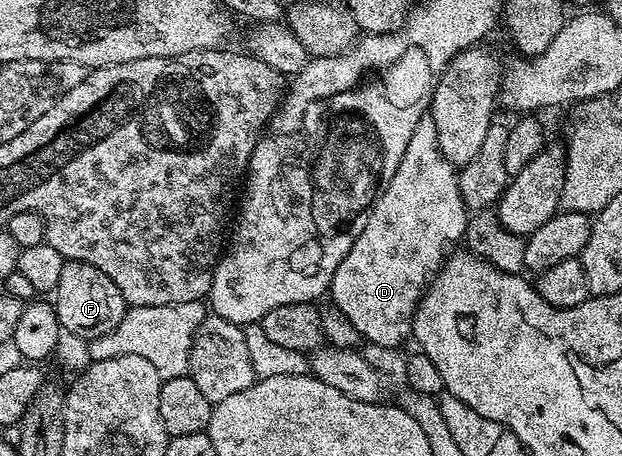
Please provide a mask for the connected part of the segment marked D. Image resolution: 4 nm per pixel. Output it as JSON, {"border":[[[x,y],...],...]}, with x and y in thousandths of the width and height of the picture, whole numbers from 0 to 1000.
{"border":[[[682,254],[670,281],[664,281],[664,298],[658,298],[651,342],[645,342],[645,360],[638,360],[632,395],[625,395],[614,430],[600,447],[593,482],[587,482],[587,500],[580,500],[580,518],[574,518],[568,544],[561,544],[555,570],[548,570],[548,579],[542,579],[542,596],[535,596],[531,669],[545,678],[555,702],[574,719],[579,743],[595,757],[646,761],[646,750],[662,739],[661,702],[680,654],[680,638],[712,583],[727,546],[723,539],[741,529],[749,504],[754,504],[754,463],[738,419],[733,366],[712,349],[696,263]]]}

